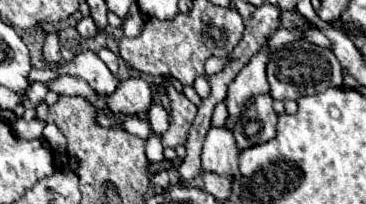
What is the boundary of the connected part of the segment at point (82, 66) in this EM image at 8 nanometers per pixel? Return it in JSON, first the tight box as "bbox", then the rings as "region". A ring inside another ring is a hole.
{"bbox":[55,51,117,93],"region":[[[79,51],[71,63],[55,65],[59,75],[77,75],[99,93],[113,93],[117,87],[115,75],[93,51]]]}

